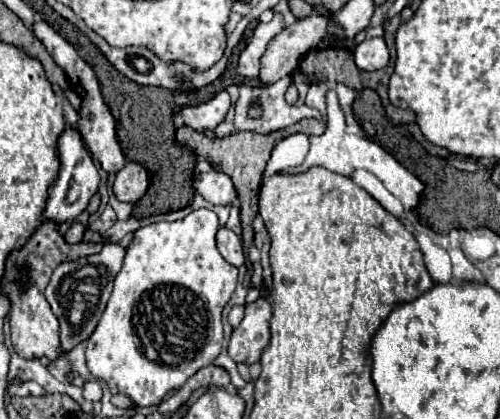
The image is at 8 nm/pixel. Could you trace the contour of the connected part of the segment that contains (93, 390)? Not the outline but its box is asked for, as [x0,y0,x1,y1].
[83,381,101,403]

